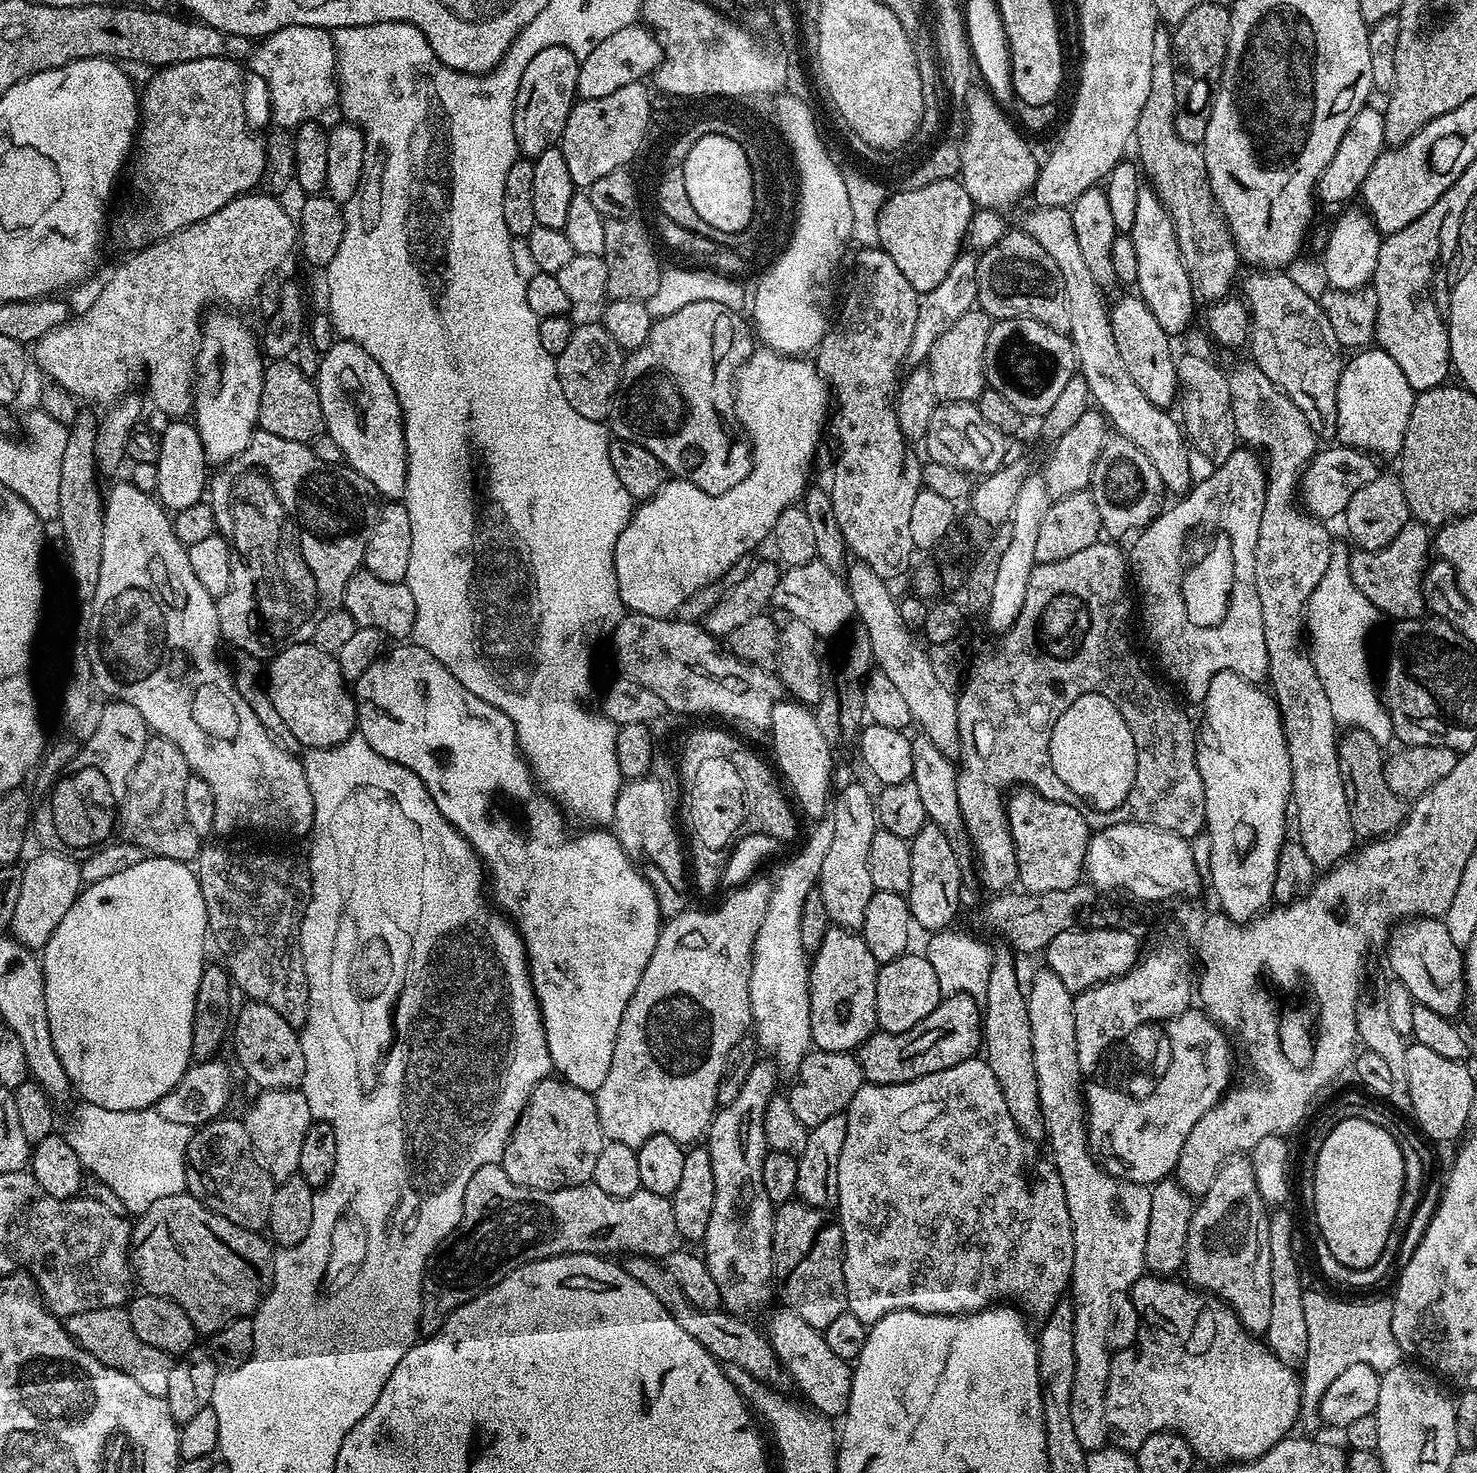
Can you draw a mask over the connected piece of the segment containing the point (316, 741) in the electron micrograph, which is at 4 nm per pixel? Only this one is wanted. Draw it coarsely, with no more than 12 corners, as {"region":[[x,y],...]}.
{"region":[[313,642],[273,656],[266,687],[295,743],[357,731],[353,693]]}

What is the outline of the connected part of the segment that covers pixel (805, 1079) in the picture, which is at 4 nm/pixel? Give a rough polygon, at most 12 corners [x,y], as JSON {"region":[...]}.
{"region":[[813,1050],[786,1092],[807,1129],[839,1116],[866,1082],[852,1052]]}

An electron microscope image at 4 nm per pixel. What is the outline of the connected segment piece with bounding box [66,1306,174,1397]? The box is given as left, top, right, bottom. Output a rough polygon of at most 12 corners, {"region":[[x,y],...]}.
{"region":[[127,1307],[67,1317],[98,1362],[166,1397],[173,1357],[134,1334]]}

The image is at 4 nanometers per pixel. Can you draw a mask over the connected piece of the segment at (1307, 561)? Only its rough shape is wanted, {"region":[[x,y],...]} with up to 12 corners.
{"region":[[1260,368],[1231,373],[1237,437],[1267,471],[1254,554],[1298,843],[1353,855],[1338,725],[1306,635],[1334,551],[1298,506],[1318,451]]}

